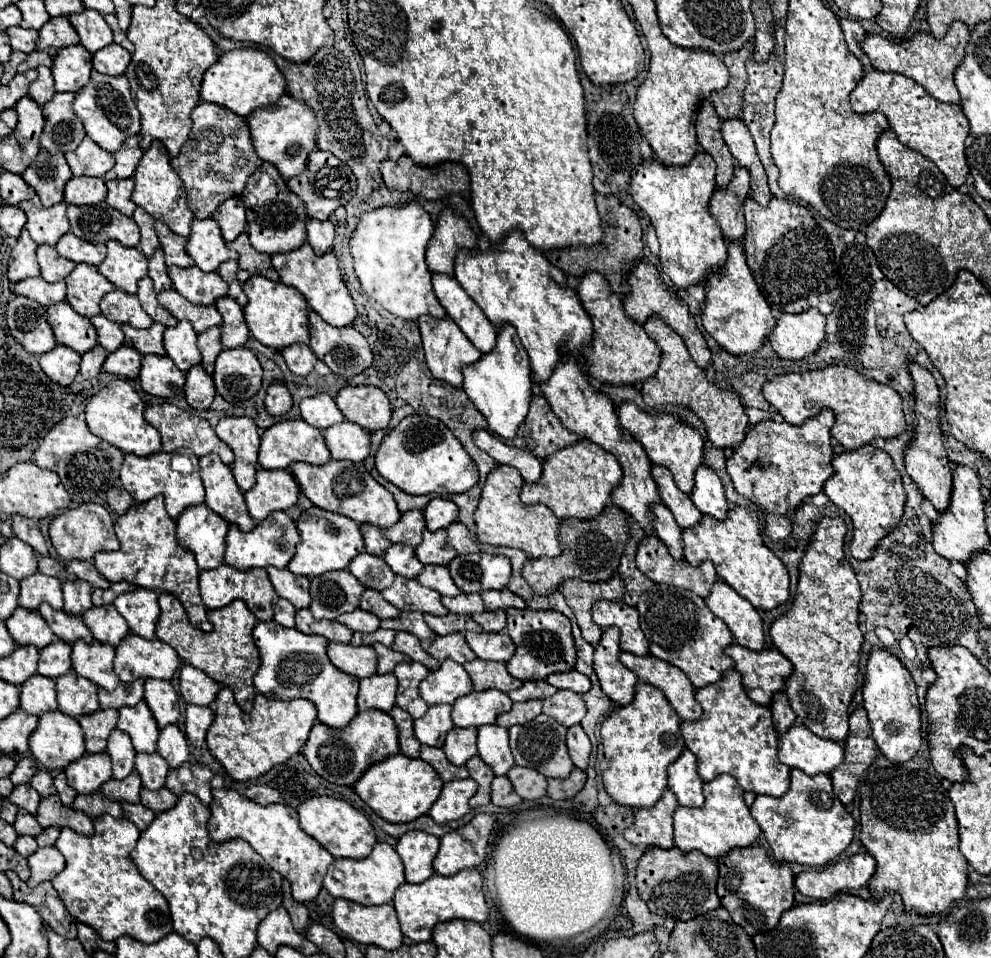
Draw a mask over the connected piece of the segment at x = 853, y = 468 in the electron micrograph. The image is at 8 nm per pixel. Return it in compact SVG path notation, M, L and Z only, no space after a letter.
M870 444L856 450L846 450L832 460L834 474L824 484L824 494L842 508L852 518L852 542L850 552L856 560L866 560L872 554L872 548L888 534L902 518L906 492L902 478L892 464L892 458Z

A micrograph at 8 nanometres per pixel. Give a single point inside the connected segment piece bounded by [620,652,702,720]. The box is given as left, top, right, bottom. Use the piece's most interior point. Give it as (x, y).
(672, 681)

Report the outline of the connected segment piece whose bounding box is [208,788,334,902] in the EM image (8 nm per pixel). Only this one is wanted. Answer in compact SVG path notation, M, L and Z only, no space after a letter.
M226 788L212 790L212 796L214 796L214 804L210 804L212 818L208 822L210 838L214 842L228 842L228 840L234 840L234 838L246 840L282 878L286 878L292 884L292 896L294 896L296 902L312 902L318 896L318 892L322 888L322 878L324 878L328 866L334 862L334 858L314 838L308 838L306 832L298 826L298 812L294 808L286 806L286 804L260 806L260 804L256 804L252 800L246 800L236 790L226 790Z

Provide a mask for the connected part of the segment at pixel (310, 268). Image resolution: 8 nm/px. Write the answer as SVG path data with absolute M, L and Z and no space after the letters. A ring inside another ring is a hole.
M304 244L298 250L292 250L288 254L274 254L272 266L280 274L280 282L296 288L306 298L308 306L324 318L324 322L328 322L330 326L338 326L338 328L354 322L356 306L342 280L338 260L332 252L326 252L324 256L314 256L312 248L308 248L308 244Z

